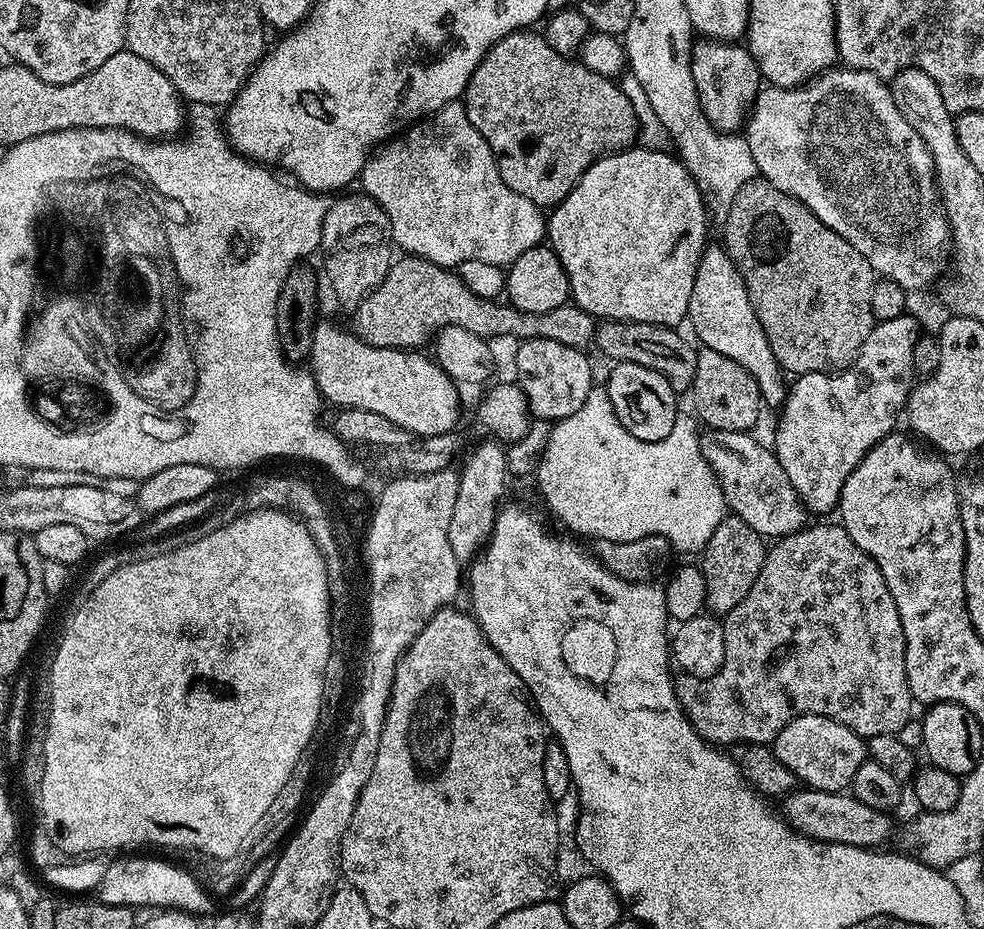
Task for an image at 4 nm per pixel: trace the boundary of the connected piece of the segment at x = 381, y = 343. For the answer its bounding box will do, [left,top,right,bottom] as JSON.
[351,254,597,350]

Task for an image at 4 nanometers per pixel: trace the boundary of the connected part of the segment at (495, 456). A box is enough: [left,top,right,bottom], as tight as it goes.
[450,438,510,562]

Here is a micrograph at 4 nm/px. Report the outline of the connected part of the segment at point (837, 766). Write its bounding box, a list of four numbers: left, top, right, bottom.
[770,714,866,792]

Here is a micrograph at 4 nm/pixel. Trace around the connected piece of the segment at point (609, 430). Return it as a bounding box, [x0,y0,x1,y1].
[534,386,726,554]

